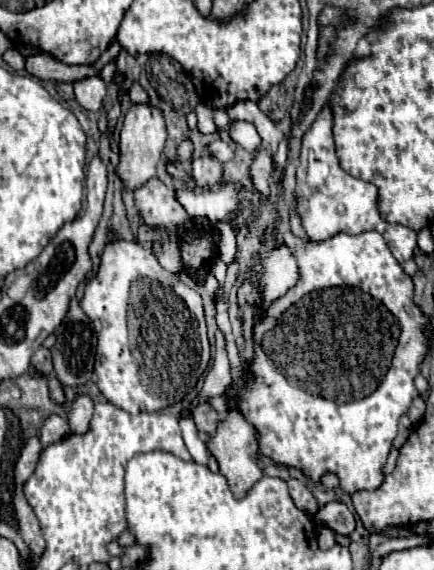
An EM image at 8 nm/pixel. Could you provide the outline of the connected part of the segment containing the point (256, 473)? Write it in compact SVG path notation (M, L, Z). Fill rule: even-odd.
M242 356L242 376L240 380L232 382L226 392L224 392L224 398L226 398L226 404L228 404L228 414L224 420L220 420L216 424L216 432L210 436L210 440L206 442L206 448L208 448L208 454L216 458L218 466L220 466L220 474L228 480L228 486L232 490L232 494L236 498L242 498L248 494L248 490L264 476L264 470L260 468L258 464L258 438L256 438L256 430L254 426L246 420L246 416L242 414L240 410L240 390L242 386L246 386L252 378L252 372L250 372L250 364L252 364L252 358L248 356Z

